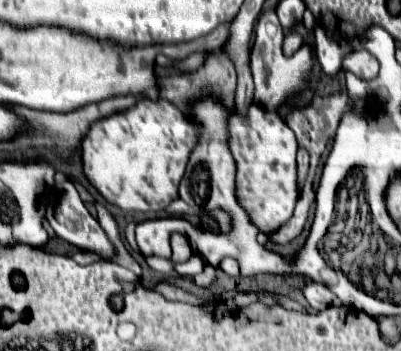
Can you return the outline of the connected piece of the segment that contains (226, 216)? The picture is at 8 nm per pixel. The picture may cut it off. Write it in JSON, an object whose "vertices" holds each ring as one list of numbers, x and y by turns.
{"vertices":[[214,209,214,211,204,211,202,215,208,215,208,217,212,217,216,223,218,223,218,227,220,228,220,232,224,233,230,229,232,225,232,215,228,213,228,211,224,211,224,209]]}

